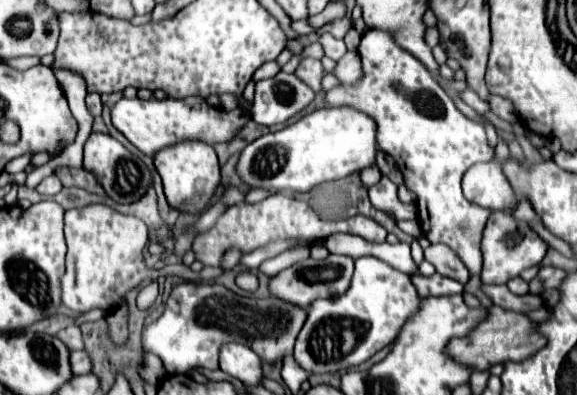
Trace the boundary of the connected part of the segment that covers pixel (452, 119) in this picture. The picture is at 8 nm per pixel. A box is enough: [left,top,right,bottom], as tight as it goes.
[326,29,496,275]

